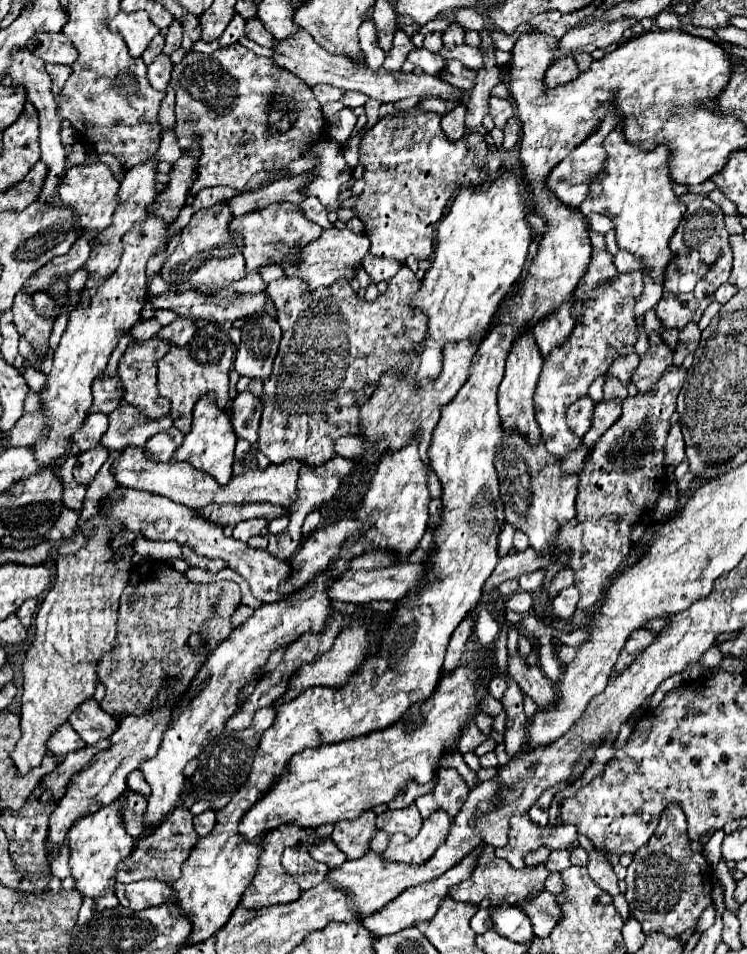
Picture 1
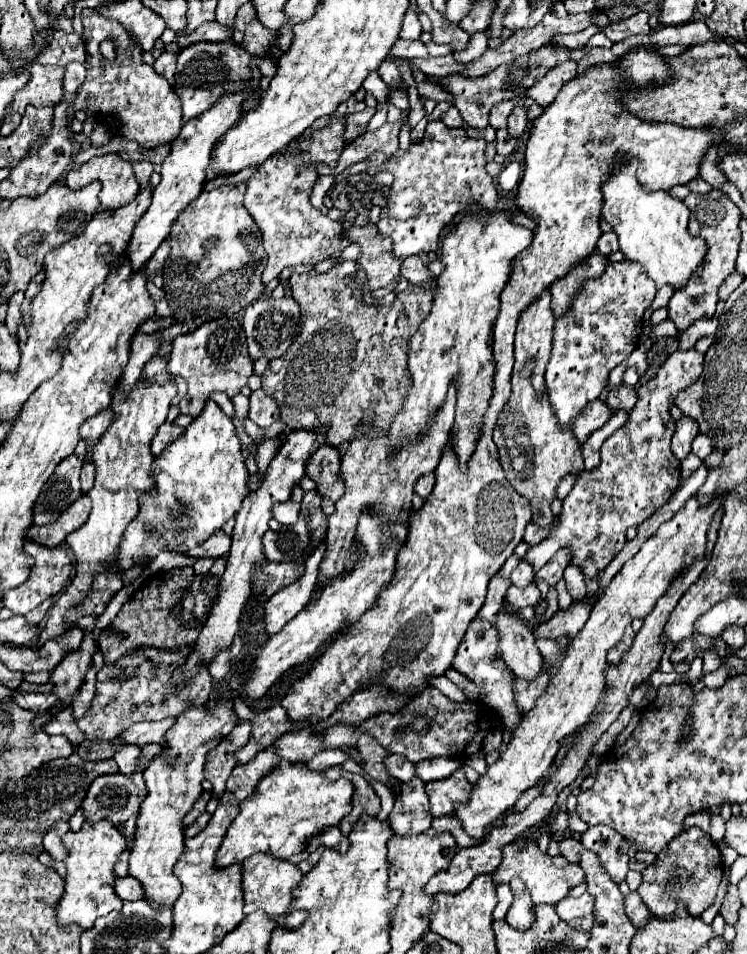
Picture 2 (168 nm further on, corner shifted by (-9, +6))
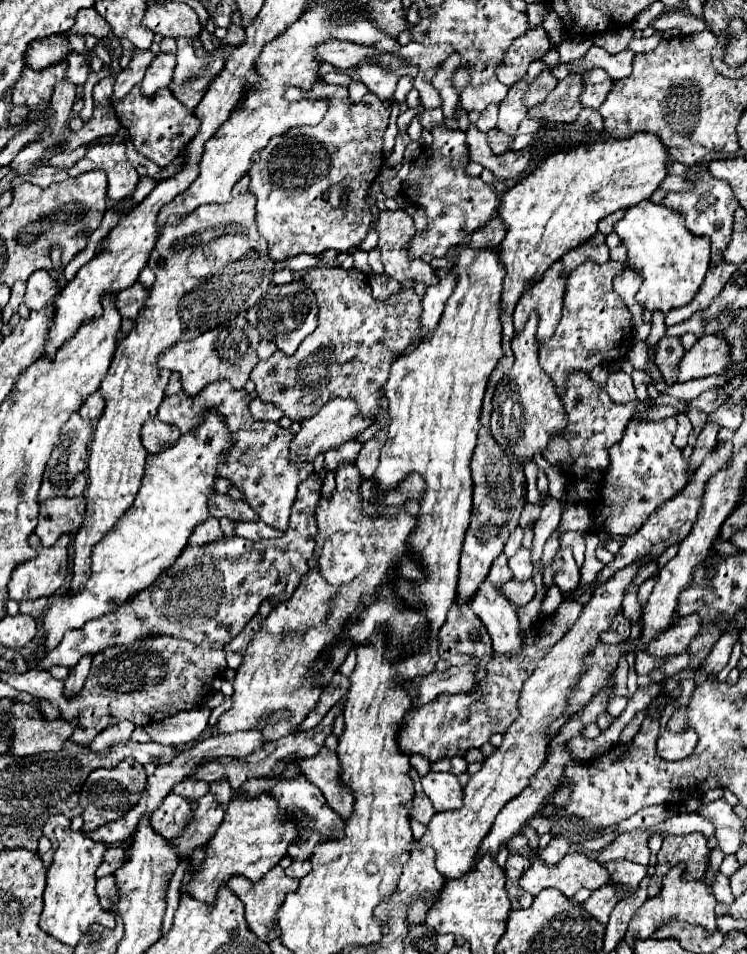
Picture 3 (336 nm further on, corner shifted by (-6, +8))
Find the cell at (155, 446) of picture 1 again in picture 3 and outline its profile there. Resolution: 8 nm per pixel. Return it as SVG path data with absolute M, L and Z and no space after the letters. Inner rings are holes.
M154 417L154 419L148 419L142 425L140 435L142 435L142 443L144 443L146 451L156 453L156 451L162 451L162 449L174 445L178 441L178 437L180 437L180 431L178 431L178 427L162 423L162 421L158 421Z

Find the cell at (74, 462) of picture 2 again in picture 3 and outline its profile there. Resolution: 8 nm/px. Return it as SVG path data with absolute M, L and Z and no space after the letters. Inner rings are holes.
M74 413L62 427L54 453L50 455L40 487L40 501L48 497L64 495L74 475L82 473L90 455L92 421Z

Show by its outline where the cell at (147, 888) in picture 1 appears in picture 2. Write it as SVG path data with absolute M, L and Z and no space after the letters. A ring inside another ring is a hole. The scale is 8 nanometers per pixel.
M127 875L127 877L121 877L115 881L115 893L121 897L121 899L129 899L129 901L135 901L135 899L143 899L143 885Z

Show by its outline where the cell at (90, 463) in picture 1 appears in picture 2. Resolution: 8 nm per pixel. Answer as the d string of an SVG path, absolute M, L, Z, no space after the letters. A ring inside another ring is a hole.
M89 459L89 461L85 461L83 471L81 471L81 489L83 489L83 493L87 493L93 487L93 481L95 481L95 463Z

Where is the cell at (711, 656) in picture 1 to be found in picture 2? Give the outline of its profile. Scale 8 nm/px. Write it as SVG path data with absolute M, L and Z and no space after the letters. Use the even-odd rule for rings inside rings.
M707 651L707 653L703 655L703 671L705 671L705 673L719 669L719 665L721 665L721 657L719 657L717 653Z

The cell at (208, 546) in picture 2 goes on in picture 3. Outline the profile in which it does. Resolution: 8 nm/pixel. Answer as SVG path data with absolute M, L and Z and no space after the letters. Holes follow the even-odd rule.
M208 517L206 521L198 523L190 535L190 541L188 543L196 543L196 545L204 545L204 543L212 543L216 539L222 539L222 529L220 529L220 523L218 519L214 517Z

